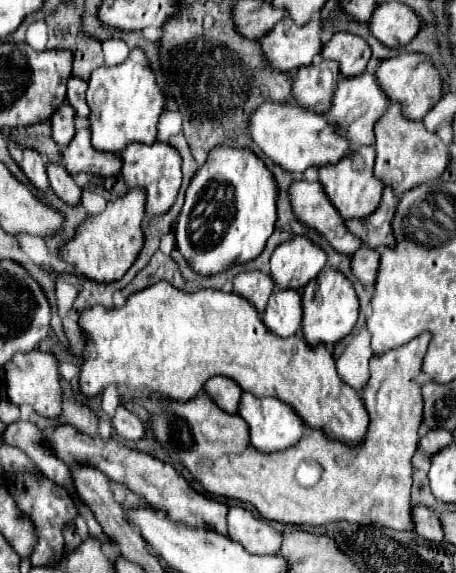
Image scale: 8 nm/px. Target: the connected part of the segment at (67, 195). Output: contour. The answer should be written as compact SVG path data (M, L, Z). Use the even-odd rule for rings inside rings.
M49 163L47 165L47 175L49 175L49 183L55 189L55 193L69 205L79 203L81 199L81 187L75 183L75 179L69 175L69 171L63 165L57 163Z

